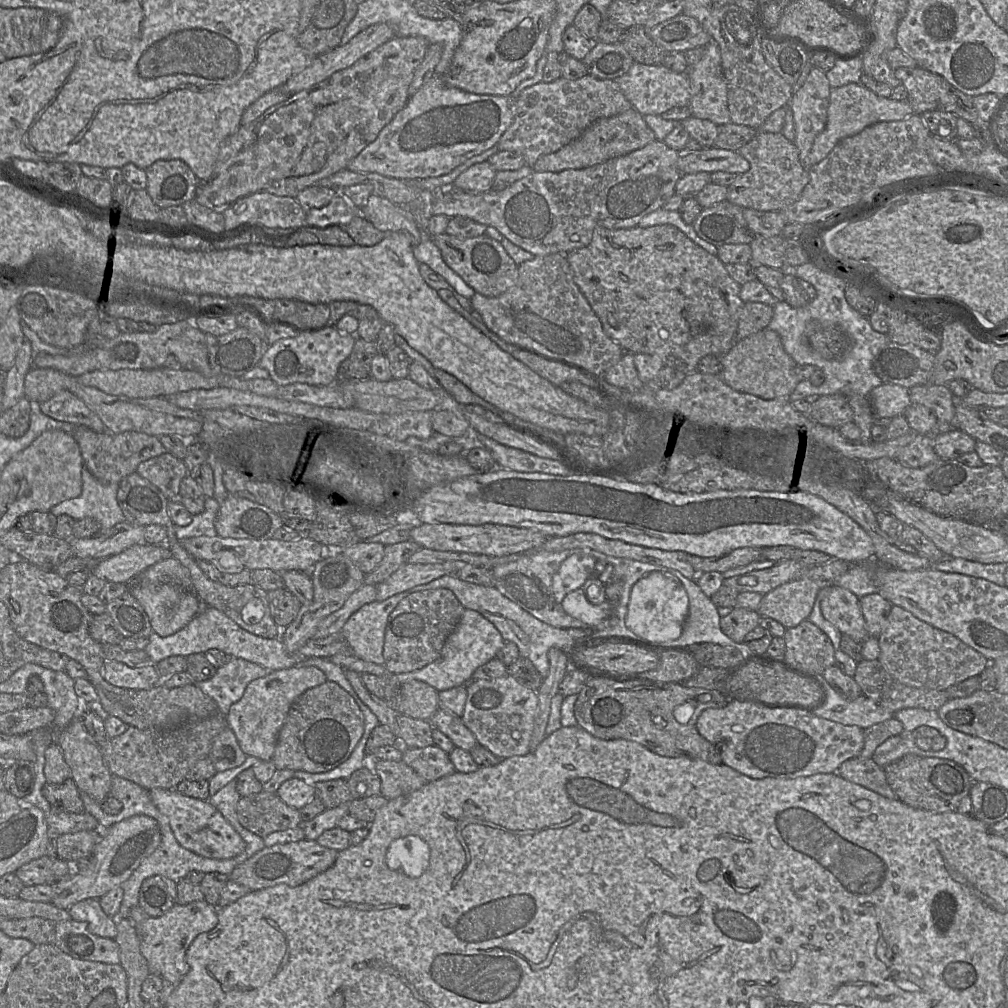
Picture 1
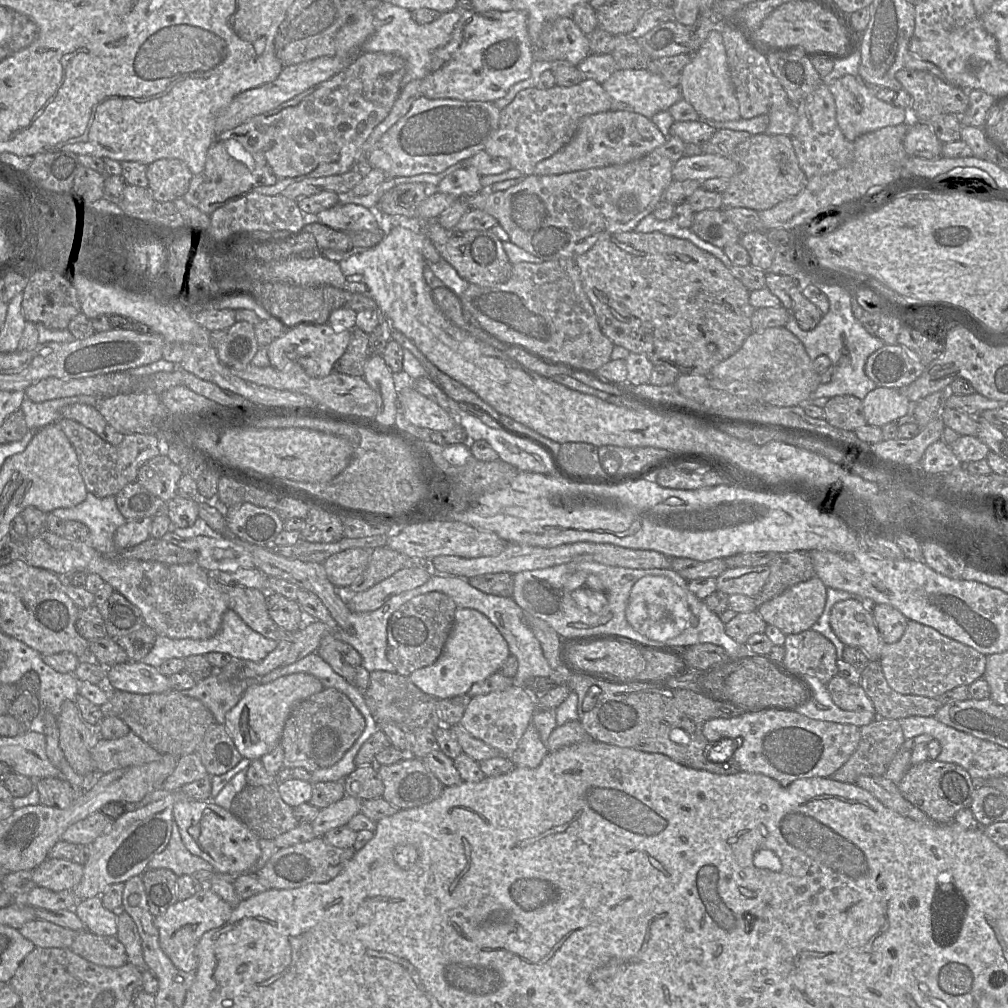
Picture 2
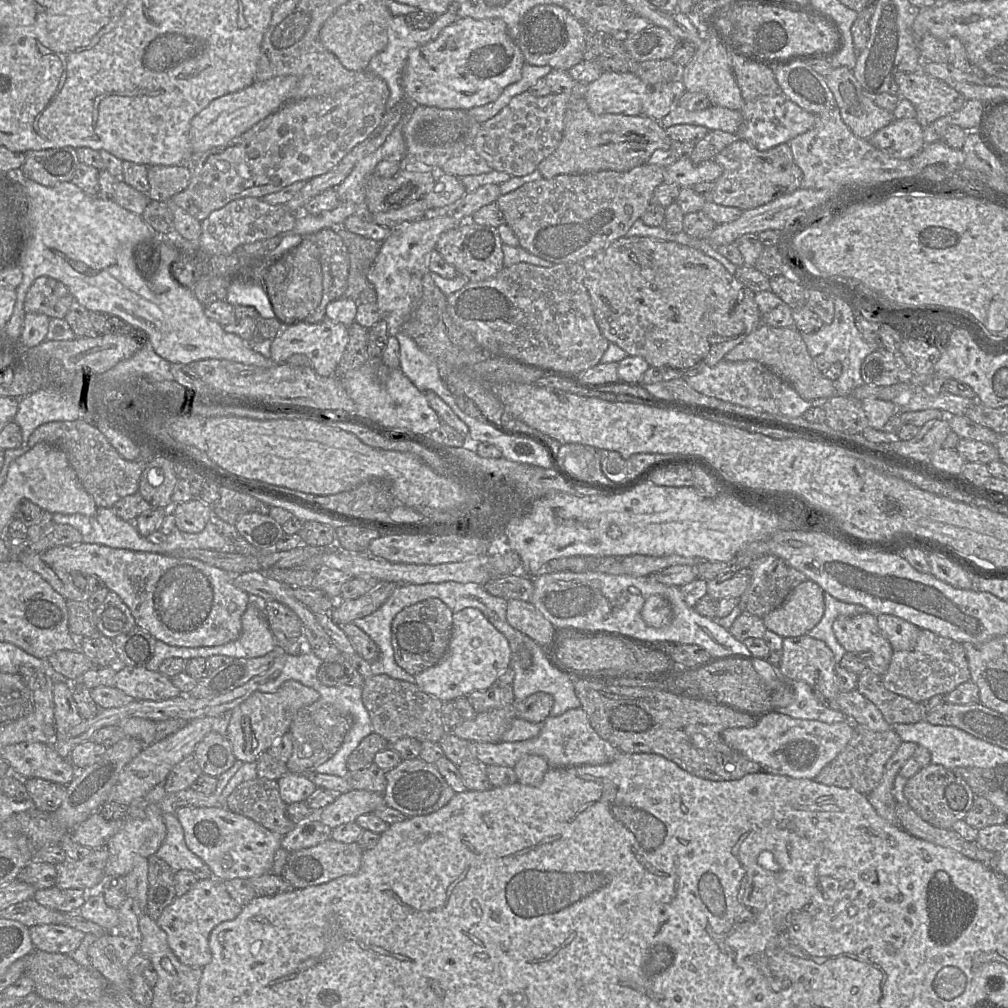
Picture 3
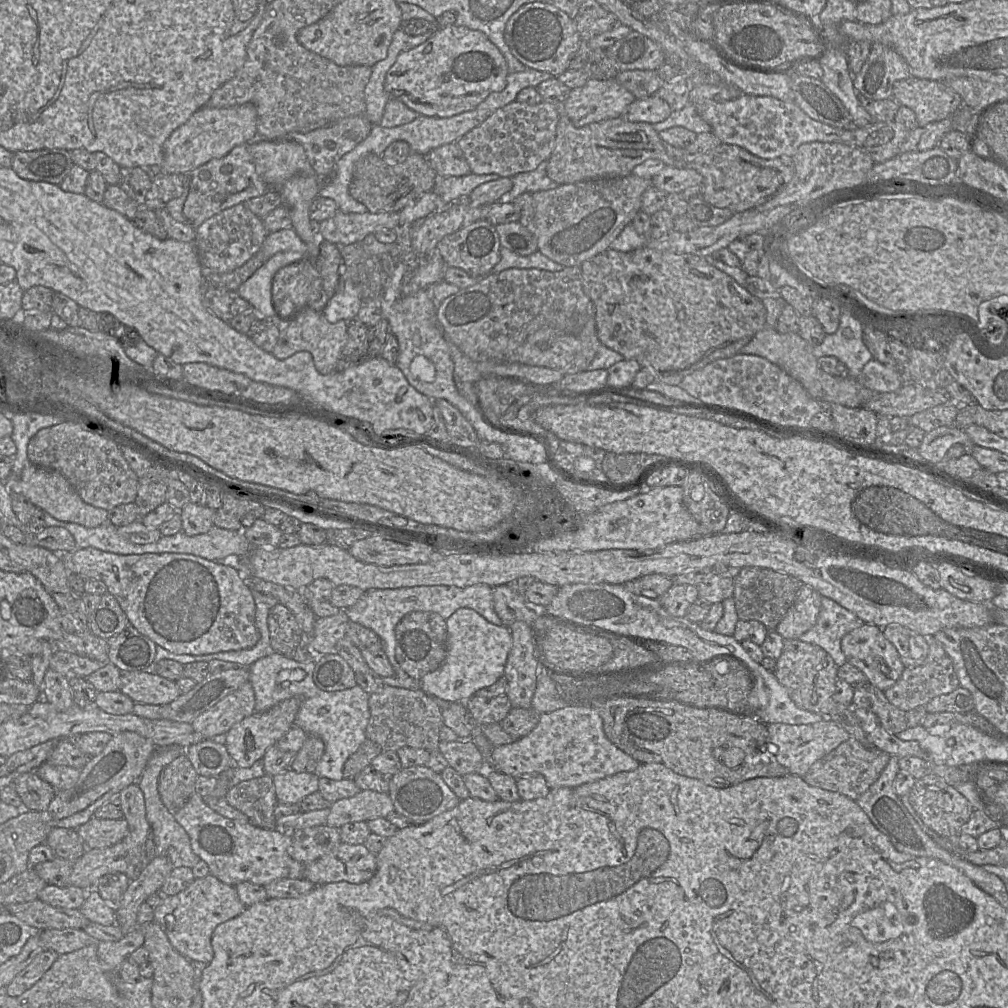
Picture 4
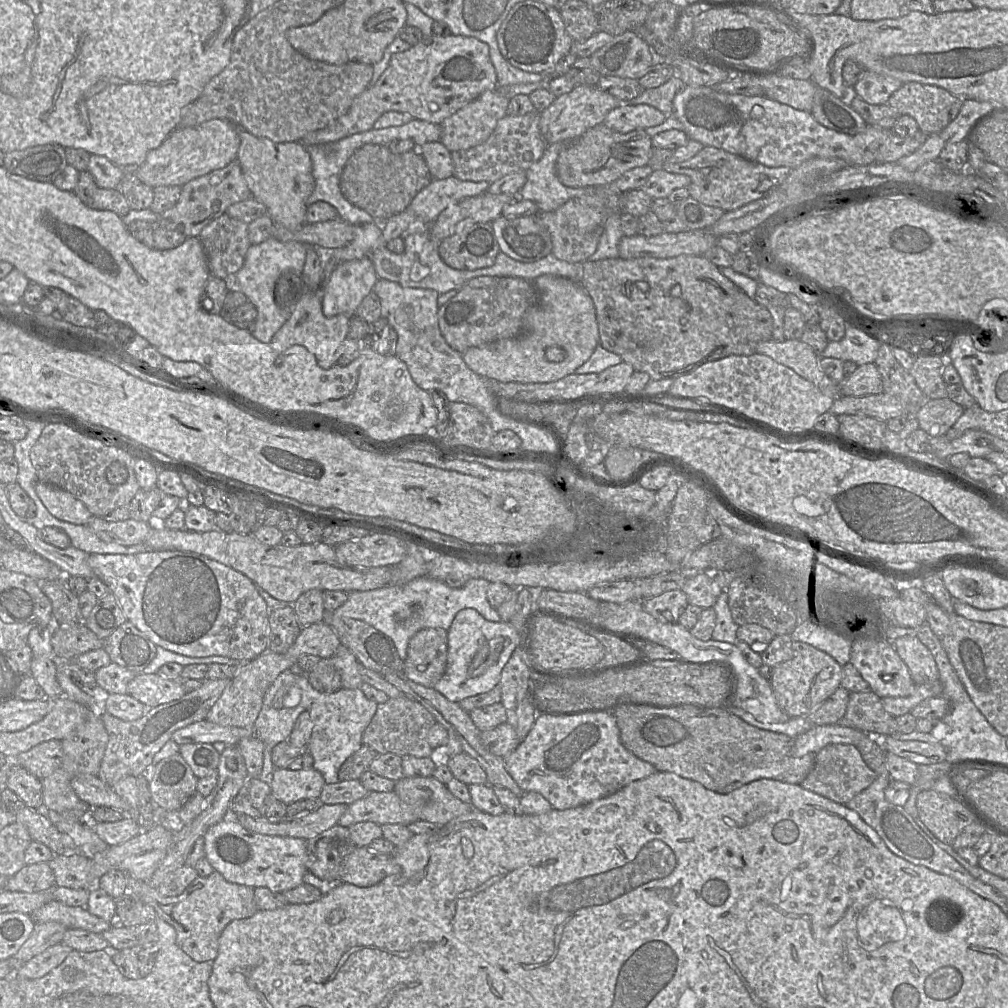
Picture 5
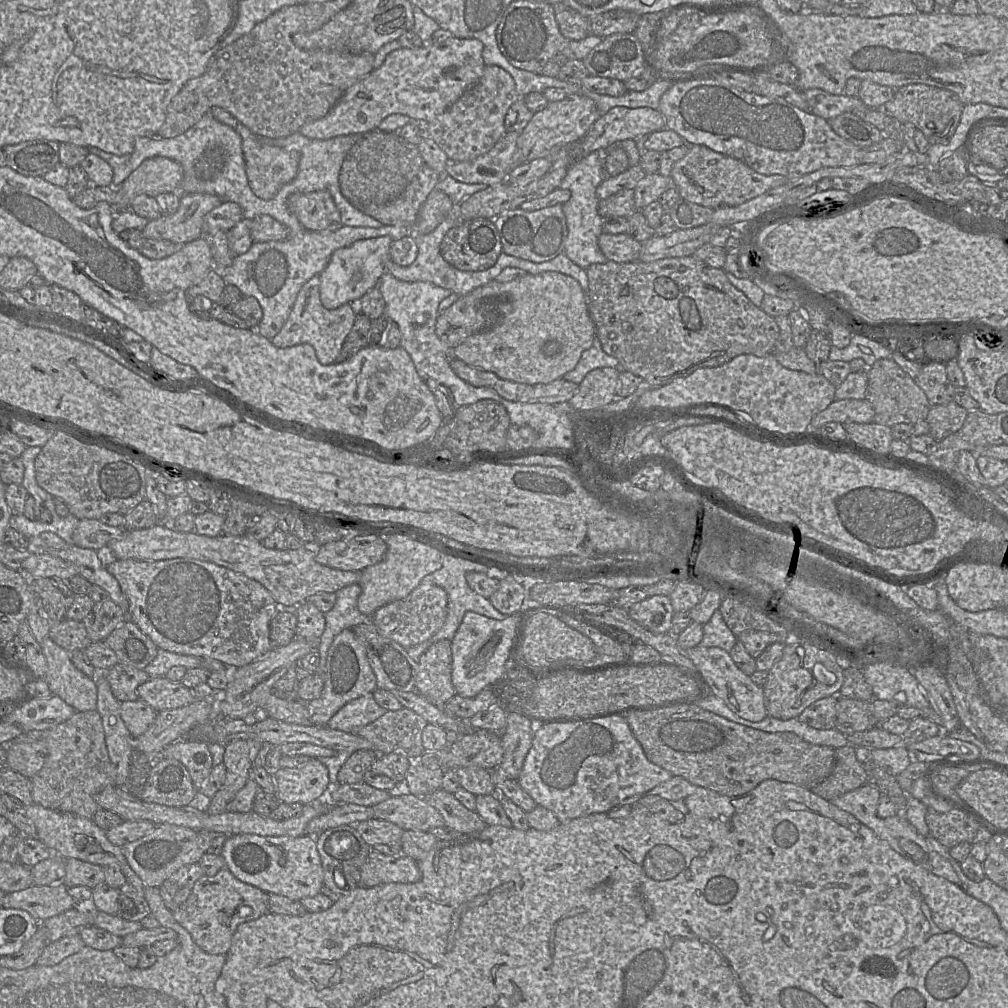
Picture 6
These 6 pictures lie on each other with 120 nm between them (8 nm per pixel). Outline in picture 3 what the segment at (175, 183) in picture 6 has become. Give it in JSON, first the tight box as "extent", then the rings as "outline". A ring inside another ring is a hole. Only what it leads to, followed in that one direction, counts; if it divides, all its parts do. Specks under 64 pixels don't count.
{"extent":[189,76,297,156],"outline":[[[277,76],[265,81],[254,82],[242,90],[213,100],[191,120],[189,140],[193,154],[201,156],[212,148],[228,143],[276,112],[287,102],[289,92],[296,87],[297,83],[296,76]]]}

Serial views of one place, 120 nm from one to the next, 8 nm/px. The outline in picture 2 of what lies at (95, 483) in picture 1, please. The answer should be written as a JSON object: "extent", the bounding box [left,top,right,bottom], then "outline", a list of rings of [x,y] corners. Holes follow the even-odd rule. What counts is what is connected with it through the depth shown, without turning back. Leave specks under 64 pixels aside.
{"extent":[51,492,126,555],"outline":[[[88,492],[85,500],[70,508],[58,508],[51,512],[65,521],[80,521],[89,528],[89,542],[103,555],[115,555],[116,530],[126,523],[116,505],[116,496],[103,498]]]}

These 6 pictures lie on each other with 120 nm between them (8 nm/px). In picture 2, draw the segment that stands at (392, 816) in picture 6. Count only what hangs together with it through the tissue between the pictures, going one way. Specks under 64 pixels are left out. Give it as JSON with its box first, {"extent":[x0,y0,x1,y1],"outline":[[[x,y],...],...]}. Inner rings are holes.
{"extent":[311,795,363,837],"outline":[[[345,795],[341,800],[320,809],[317,816],[311,821],[315,837],[323,837],[327,831],[347,825],[349,820],[360,812],[363,801]]]}

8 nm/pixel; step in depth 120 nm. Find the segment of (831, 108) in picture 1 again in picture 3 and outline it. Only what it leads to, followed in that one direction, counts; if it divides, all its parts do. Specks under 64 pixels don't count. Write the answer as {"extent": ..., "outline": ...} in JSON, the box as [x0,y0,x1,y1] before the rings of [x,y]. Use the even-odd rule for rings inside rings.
{"extent":[825,66,894,139],"outline":[[[846,66],[832,68],[825,81],[834,95],[843,122],[857,137],[869,139],[894,120],[893,112],[877,106],[863,93],[852,70]]]}

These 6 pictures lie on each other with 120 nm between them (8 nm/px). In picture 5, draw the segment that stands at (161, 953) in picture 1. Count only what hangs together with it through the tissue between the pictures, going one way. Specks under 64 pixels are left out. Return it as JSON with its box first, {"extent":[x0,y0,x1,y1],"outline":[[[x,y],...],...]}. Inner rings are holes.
{"extent":[126,871,259,962],"outline":[[[218,871],[207,877],[199,876],[182,894],[173,897],[162,896],[147,882],[126,875],[126,894],[136,895],[151,905],[157,917],[175,929],[177,945],[196,962],[213,962],[224,928],[230,922],[251,917],[259,910],[254,900],[254,888],[228,882]]]}

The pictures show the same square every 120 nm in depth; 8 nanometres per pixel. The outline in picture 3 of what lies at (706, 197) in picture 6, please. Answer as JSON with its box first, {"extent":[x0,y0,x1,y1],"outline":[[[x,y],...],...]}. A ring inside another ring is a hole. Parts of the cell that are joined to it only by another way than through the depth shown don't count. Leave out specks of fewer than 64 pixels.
{"extent":[712,139,802,211],"outline":[[[738,139],[718,153],[714,160],[722,167],[722,174],[714,181],[715,186],[712,193],[712,201],[718,205],[736,207],[746,211],[791,193],[801,185],[802,171],[794,161],[789,143],[782,143],[769,150],[760,151],[749,142]]]}

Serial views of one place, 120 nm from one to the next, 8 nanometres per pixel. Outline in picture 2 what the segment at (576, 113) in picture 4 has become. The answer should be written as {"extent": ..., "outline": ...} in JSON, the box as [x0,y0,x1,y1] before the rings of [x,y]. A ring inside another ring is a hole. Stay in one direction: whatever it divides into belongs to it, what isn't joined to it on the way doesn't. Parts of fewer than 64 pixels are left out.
{"extent":[601,69,682,119],"outline":[[[647,69],[617,70],[601,85],[611,98],[610,111],[635,112],[649,119],[659,112],[667,111],[682,99],[680,87],[670,86],[663,80],[662,74]]]}

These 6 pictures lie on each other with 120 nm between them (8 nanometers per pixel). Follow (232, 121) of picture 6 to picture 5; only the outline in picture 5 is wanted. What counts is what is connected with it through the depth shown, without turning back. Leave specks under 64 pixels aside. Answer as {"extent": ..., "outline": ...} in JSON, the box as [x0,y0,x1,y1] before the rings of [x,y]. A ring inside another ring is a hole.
{"extent":[237,128,315,231],"outline":[[[237,128],[240,136],[237,160],[253,198],[266,206],[276,225],[290,231],[299,229],[307,223],[307,200],[315,188],[312,161],[306,147],[301,142],[275,143]]]}

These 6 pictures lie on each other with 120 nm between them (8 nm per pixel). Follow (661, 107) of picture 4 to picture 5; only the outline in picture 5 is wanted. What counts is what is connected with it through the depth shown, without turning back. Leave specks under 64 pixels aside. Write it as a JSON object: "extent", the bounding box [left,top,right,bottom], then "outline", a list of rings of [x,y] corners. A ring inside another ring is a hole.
{"extent":[603,103,666,133],"outline":[[[621,103],[607,113],[603,124],[615,132],[628,133],[660,125],[665,119],[666,115],[651,105]]]}

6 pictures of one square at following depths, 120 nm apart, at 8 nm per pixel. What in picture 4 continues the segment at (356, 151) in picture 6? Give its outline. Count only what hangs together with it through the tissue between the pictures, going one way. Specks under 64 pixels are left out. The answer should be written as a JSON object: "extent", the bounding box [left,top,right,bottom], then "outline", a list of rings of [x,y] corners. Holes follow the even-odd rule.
{"extent":[349,152,438,213],"outline":[[[411,152],[397,164],[386,163],[382,156],[367,154],[354,165],[349,185],[350,195],[366,206],[370,213],[399,212],[409,201],[431,191],[438,175],[430,166],[427,157]]]}

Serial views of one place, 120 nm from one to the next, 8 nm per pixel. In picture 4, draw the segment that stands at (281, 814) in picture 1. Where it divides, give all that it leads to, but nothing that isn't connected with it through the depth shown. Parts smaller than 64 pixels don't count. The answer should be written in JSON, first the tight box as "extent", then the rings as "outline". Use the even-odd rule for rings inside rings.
{"extent":[226,776,278,830],"outline":[[[272,776],[243,781],[226,795],[229,805],[244,813],[260,828],[276,830],[274,810],[278,804]]]}

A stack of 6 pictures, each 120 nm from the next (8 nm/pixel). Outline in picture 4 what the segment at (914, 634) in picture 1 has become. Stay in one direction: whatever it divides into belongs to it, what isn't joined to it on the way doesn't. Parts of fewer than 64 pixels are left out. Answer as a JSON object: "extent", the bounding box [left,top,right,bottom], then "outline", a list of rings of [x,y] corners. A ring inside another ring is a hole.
{"extent":[884,637,960,712],"outline":[[[929,637],[929,653],[925,662],[916,667],[905,667],[901,677],[884,691],[886,698],[894,706],[907,712],[917,706],[926,705],[942,694],[948,694],[960,687],[953,662],[942,645]]]}

